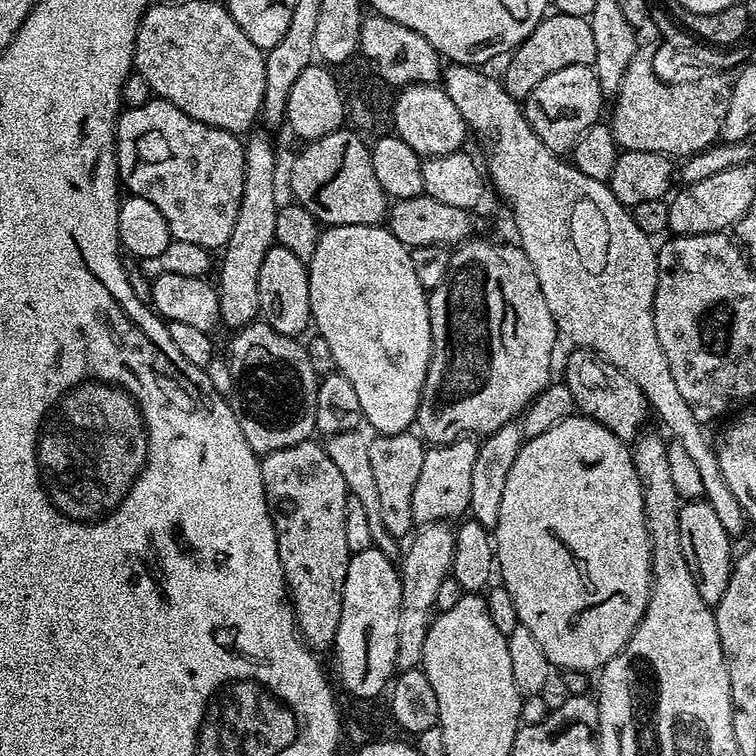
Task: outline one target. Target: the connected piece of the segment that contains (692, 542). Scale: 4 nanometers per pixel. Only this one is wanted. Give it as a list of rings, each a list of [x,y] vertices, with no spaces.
[[[701,498],[681,503],[678,538],[682,538],[682,554],[686,554],[686,566],[690,566],[690,574],[694,574],[694,582],[698,586],[698,594],[702,594],[702,602],[715,606],[722,594],[726,594],[726,582],[730,582],[734,559],[733,537],[722,526],[721,519],[714,512],[714,506]]]

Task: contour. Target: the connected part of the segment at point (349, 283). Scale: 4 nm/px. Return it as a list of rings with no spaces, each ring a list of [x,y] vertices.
[[[334,224],[321,231],[318,250],[314,250],[314,258],[307,261],[307,266],[312,324],[318,335],[326,338],[326,343],[330,345],[330,354],[334,354],[334,362],[338,371],[346,378],[350,378],[354,391],[358,393],[358,403],[362,405],[362,414],[366,424],[373,428],[371,430],[373,433],[382,436],[393,436],[399,432],[409,431],[416,422],[416,411],[420,405],[420,391],[426,382],[426,370],[430,366],[430,354],[432,353],[430,314],[428,313],[429,293],[414,275],[411,251],[402,242],[398,242],[398,238],[394,238],[394,234],[388,231],[387,227],[375,224],[367,224],[366,226],[338,226]]]

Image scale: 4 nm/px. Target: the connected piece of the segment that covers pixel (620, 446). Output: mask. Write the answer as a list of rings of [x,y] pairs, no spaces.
[[[579,414],[568,416],[562,422],[558,422],[558,426],[546,430],[546,434],[538,434],[538,438],[525,440],[520,446],[518,458],[514,458],[514,466],[510,466],[510,475],[506,478],[506,491],[502,493],[502,507],[498,510],[498,522],[494,529],[494,553],[498,576],[500,572],[499,583],[513,599],[519,627],[534,634],[534,642],[542,646],[542,654],[546,654],[549,665],[553,669],[562,668],[565,673],[592,674],[603,668],[606,662],[610,662],[610,658],[622,651],[634,634],[652,593],[652,551],[646,530],[646,514],[642,506],[642,486],[634,470],[632,448],[625,441],[610,434],[606,426]]]

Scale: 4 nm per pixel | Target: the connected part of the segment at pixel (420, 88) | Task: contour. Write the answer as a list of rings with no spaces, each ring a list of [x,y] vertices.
[[[409,84],[396,100],[392,116],[396,119],[395,135],[413,148],[421,158],[441,156],[459,152],[465,147],[466,125],[462,114],[458,114],[454,102],[445,94],[443,87],[436,84]]]

